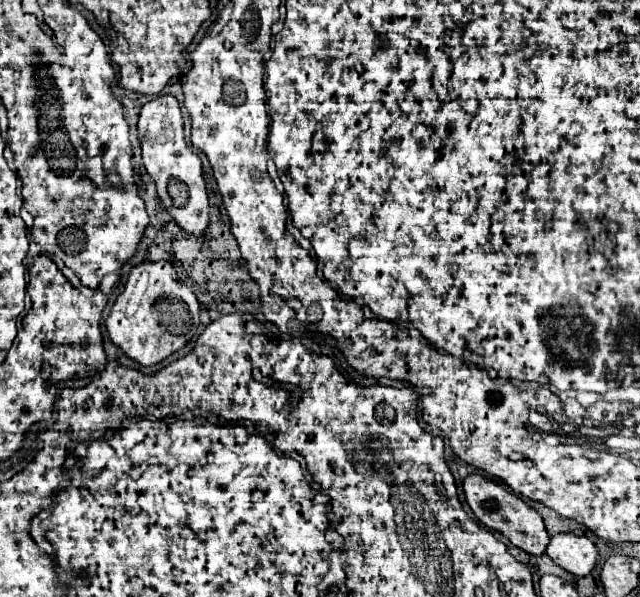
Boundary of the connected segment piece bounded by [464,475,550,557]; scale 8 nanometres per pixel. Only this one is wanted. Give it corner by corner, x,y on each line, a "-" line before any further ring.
470,475
464,481
464,493
466,493
466,501
472,509
472,513
476,515
476,519
480,523
484,523
486,527
500,531
506,539
510,539
512,545
516,545
518,549
530,553
530,555
542,555
550,543
550,535
544,529
544,521
542,517
528,507
516,493
508,491
504,485
500,485
494,479
486,479
480,475

